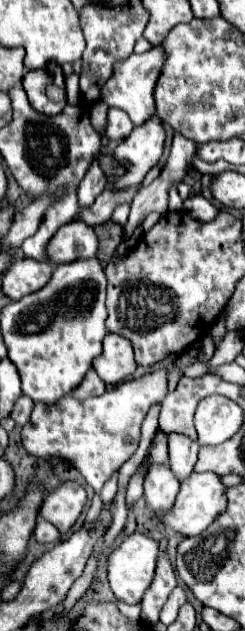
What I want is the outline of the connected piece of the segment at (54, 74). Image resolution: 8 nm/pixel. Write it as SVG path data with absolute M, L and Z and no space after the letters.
M48 62L42 70L30 70L24 76L24 90L30 104L48 116L60 114L66 106L64 74L56 62Z

